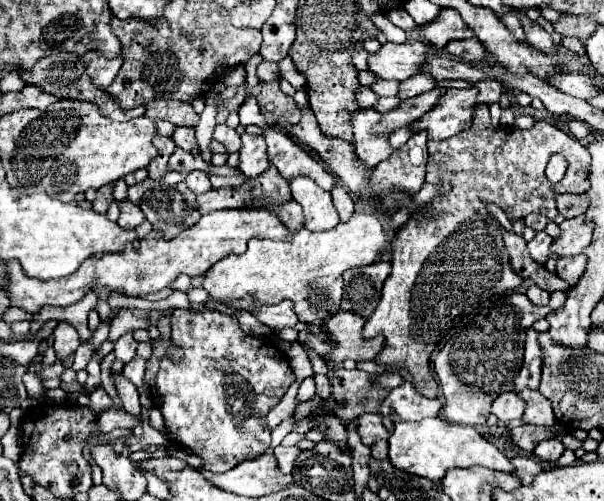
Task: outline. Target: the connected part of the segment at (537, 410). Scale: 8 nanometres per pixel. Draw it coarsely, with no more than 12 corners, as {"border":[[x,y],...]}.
{"border":[[523,390],[525,424],[555,424],[551,402],[537,390]]}

